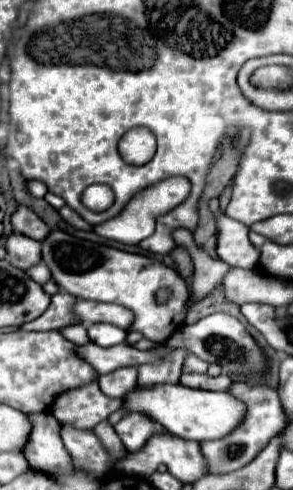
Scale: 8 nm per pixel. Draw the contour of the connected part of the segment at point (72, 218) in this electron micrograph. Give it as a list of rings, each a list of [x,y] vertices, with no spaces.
[[[62,206],[58,212],[60,212],[60,216],[62,216],[68,224],[72,224],[72,226],[78,228],[78,230],[90,230],[90,228],[92,228],[92,226],[90,226],[88,222],[84,222],[70,206]]]

